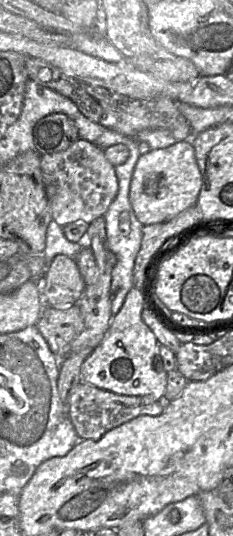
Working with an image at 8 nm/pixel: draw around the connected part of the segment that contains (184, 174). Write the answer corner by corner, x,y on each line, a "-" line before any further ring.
191,140
166,148
142,152
130,183
129,200
136,218
143,225
167,221
196,205
202,187
202,175

